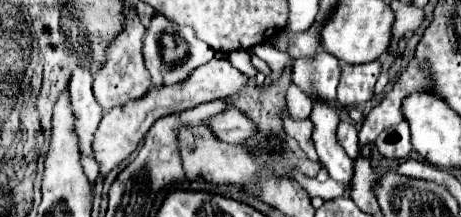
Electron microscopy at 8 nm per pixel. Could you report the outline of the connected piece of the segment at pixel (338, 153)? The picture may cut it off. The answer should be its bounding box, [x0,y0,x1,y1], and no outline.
[309,98,353,184]

